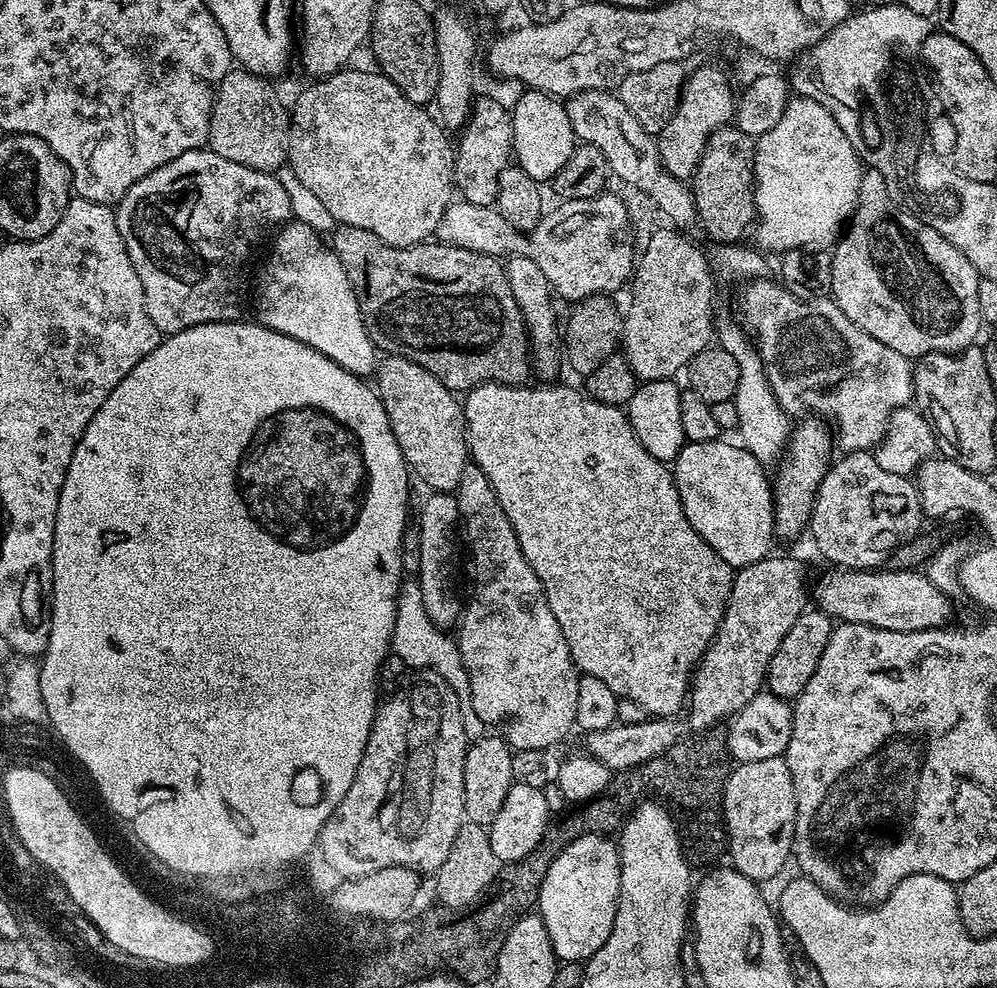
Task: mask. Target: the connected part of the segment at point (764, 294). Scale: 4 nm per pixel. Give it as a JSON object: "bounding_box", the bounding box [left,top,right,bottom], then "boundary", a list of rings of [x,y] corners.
{"bounding_box":[740,278,913,453],"boundary":[[[754,278],[743,287],[745,290],[740,296],[740,312],[744,315],[743,327],[755,343],[756,352],[764,363],[764,372],[778,402],[789,417],[804,418],[811,414],[827,421],[834,429],[835,443],[839,447],[841,444],[845,453],[875,449],[887,434],[892,415],[913,403],[913,361],[898,354],[898,350],[890,350],[890,346],[882,346],[878,338],[870,338],[866,330],[854,326],[854,322],[842,314],[835,300],[803,300],[783,283],[775,284],[768,279]]]}

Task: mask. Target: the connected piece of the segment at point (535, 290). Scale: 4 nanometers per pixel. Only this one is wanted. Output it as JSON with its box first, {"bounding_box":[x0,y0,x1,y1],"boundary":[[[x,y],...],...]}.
{"bounding_box":[505,255,564,382],"boundary":[[[524,255],[509,257],[505,261],[507,282],[510,284],[511,293],[522,311],[522,318],[527,326],[530,364],[539,379],[550,382],[557,379],[561,366],[564,366],[564,350],[562,347],[562,330],[558,326],[556,308],[552,302],[554,294],[549,286],[546,274],[542,273],[530,258]]]}

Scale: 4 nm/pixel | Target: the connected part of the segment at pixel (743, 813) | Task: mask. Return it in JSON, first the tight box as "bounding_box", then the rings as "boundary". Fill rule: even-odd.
{"bounding_box":[724,756,796,882],"boundary":[[[783,756],[774,758],[765,758],[761,761],[737,763],[736,769],[728,772],[728,780],[724,784],[724,827],[728,829],[728,846],[727,855],[732,855],[730,860],[731,867],[741,872],[746,878],[757,882],[765,882],[764,880],[772,880],[787,864],[790,864],[792,856],[792,843],[794,842],[794,826],[796,825],[796,795],[794,794],[794,782],[790,778],[790,766],[785,762]]]}

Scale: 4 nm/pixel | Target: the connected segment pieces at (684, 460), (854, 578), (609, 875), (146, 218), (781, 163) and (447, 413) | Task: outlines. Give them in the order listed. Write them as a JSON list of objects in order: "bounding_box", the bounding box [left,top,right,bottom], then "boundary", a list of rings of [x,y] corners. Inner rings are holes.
[{"bounding_box":[671,438,776,570],"boundary":[[[724,438],[710,442],[685,443],[684,449],[676,455],[671,465],[672,477],[676,479],[678,498],[686,518],[698,534],[712,547],[714,554],[722,558],[733,570],[750,566],[759,560],[765,560],[773,551],[772,540],[776,531],[776,514],[772,511],[772,486],[765,465],[754,458],[748,449],[739,443],[727,444]]]},{"bounding_box":[814,567,952,632],"boundary":[[[833,567],[814,584],[814,604],[833,621],[865,624],[895,632],[921,632],[943,628],[952,616],[949,593],[942,591],[920,570],[853,570]]]},{"bounding_box":[538,834,620,962],"boundary":[[[604,834],[569,840],[546,870],[538,914],[544,919],[557,961],[587,962],[614,930],[614,914],[620,905],[620,849],[608,840]]]},{"bounding_box":[114,148,293,334],"boundary":[[[196,148],[193,152],[182,154],[178,158],[174,158],[174,162],[166,162],[162,166],[158,166],[150,174],[146,174],[146,178],[134,182],[134,186],[130,186],[130,190],[121,198],[120,203],[115,205],[114,211],[118,222],[118,234],[122,234],[122,242],[126,242],[126,250],[130,254],[130,262],[134,262],[134,270],[138,270],[138,279],[142,281],[146,314],[150,314],[150,322],[154,322],[154,326],[158,326],[158,330],[162,334],[181,332],[190,326],[198,326],[199,324],[241,319],[240,271],[243,270],[244,263],[247,262],[248,255],[252,252],[252,247],[268,231],[271,233],[277,226],[283,226],[293,219],[290,197],[287,196],[286,190],[282,190],[282,182],[279,175],[271,172],[250,170],[250,166],[238,166],[238,162],[230,162],[230,158],[222,158],[204,148]]]},{"bounding_box":[752,96,861,254],"boundary":[[[805,96],[789,99],[782,118],[778,118],[776,125],[766,130],[754,144],[752,179],[758,217],[754,225],[755,243],[761,249],[769,248],[776,254],[792,249],[816,248],[819,244],[835,245],[845,231],[852,213],[856,211],[861,175],[861,155],[850,138],[842,134],[842,126],[838,126],[834,114],[830,114],[826,106]]]},{"bounding_box":[374,354,470,493],"boundary":[[[391,354],[385,355],[379,361],[374,373],[374,387],[390,418],[390,426],[404,455],[404,463],[415,475],[420,476],[422,482],[426,482],[426,486],[430,486],[433,492],[455,493],[458,482],[462,482],[462,470],[466,470],[470,462],[470,453],[468,434],[464,431],[464,409],[452,389],[447,388],[441,380],[434,378],[434,374],[430,374],[430,370],[418,366],[413,360]]]}]

